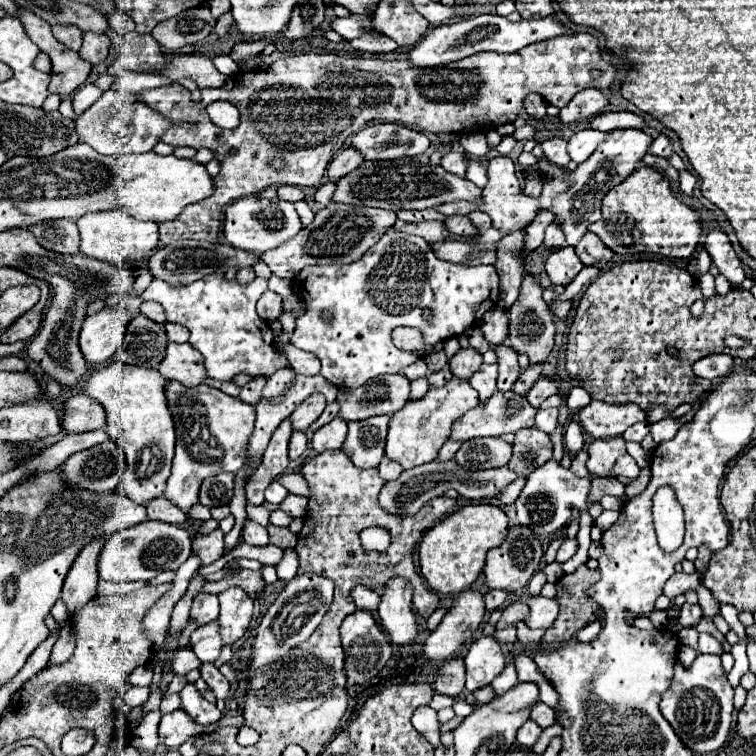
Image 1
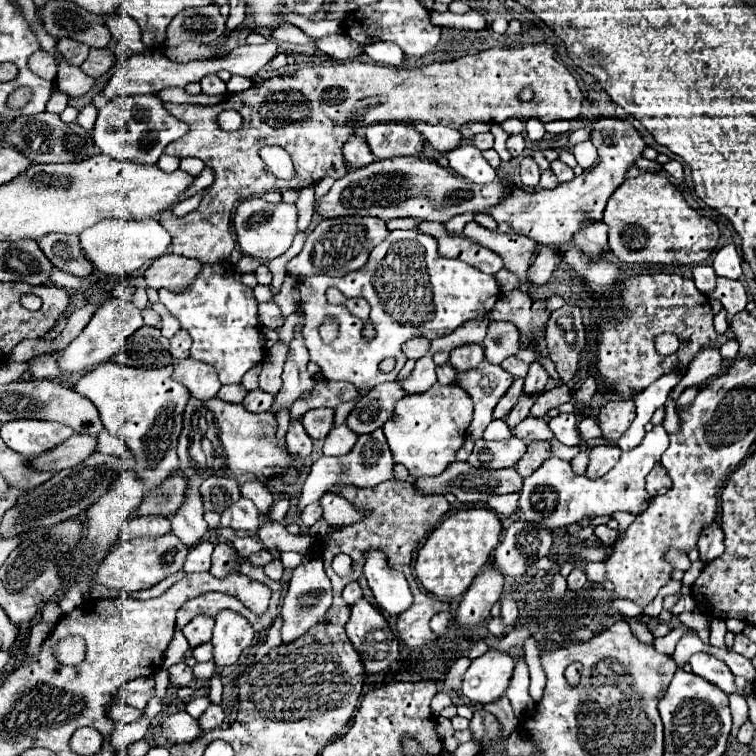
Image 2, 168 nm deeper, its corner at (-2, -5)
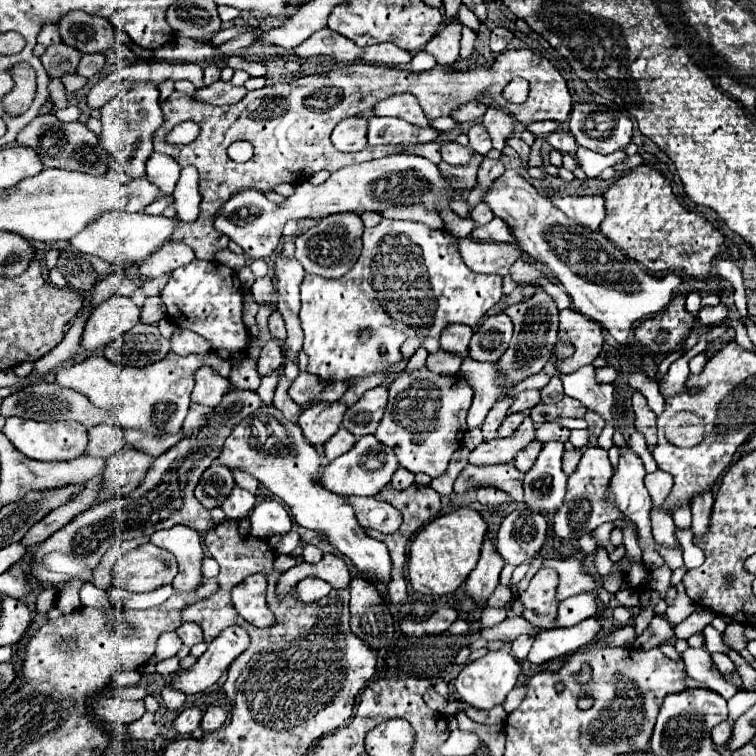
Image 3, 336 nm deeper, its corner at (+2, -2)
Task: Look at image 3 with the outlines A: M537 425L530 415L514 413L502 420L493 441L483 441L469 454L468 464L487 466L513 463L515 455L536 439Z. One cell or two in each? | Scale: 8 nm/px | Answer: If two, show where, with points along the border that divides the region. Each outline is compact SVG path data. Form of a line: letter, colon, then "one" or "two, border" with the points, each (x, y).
A: two, border (526, 415), (510, 435), (497, 437)

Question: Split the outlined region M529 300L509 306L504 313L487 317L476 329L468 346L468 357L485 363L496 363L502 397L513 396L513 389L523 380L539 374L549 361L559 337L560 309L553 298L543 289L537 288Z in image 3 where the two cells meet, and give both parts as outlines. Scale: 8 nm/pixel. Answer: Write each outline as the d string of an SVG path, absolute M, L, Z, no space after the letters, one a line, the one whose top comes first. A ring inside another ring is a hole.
M537 288L535 295L529 300L523 300L518 304L509 306L504 311L512 320L514 332L507 351L499 357L496 365L499 375L499 384L502 385L502 397L513 396L513 389L523 380L539 374L549 361L556 344L560 341L559 337L559 314L560 309L553 298L543 289Z
M507 314L487 317L476 329L468 346L468 357L485 363L496 363L507 351L514 325Z

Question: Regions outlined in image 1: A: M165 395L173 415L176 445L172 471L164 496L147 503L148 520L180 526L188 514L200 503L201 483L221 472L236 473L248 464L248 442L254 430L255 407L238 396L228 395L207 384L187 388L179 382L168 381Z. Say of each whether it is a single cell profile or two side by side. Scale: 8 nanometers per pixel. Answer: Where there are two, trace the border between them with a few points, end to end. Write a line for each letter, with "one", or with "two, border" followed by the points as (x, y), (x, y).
A: two, border (163, 497), (166, 497), (187, 515)

